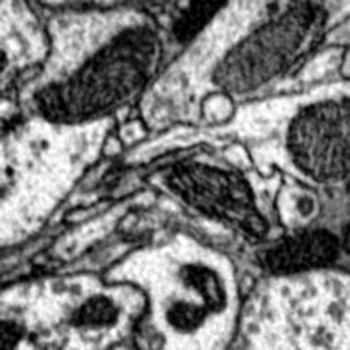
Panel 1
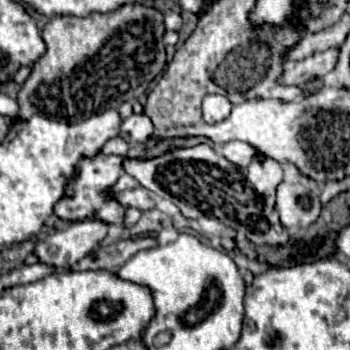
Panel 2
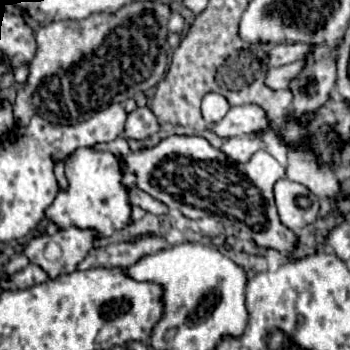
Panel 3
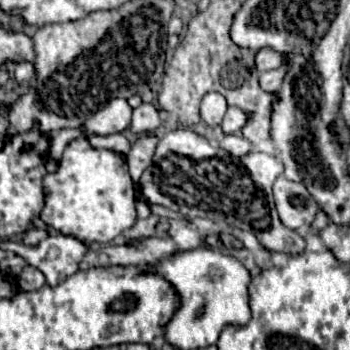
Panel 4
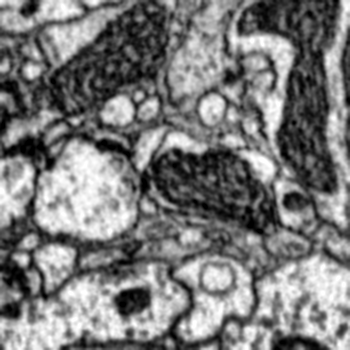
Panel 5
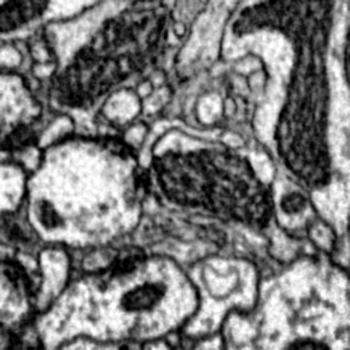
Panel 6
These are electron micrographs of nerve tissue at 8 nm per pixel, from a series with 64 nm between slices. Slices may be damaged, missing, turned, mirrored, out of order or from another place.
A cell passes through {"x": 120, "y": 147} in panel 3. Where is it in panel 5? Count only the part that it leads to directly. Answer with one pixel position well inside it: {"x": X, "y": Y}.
{"x": 103, "y": 137}

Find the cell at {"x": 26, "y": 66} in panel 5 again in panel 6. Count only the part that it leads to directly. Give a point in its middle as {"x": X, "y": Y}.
{"x": 45, "y": 72}

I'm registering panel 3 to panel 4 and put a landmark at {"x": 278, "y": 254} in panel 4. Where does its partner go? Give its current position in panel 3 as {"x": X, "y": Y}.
{"x": 278, "y": 254}

